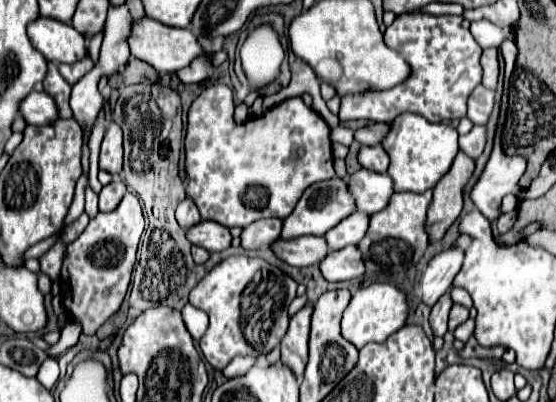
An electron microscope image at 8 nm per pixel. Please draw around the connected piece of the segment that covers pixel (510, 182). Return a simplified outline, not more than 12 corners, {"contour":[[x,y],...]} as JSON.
{"contour":[[502,133],[472,189],[474,205],[494,219],[504,195],[518,195],[526,157],[506,155]]}

